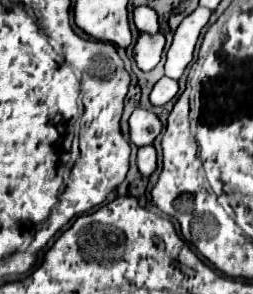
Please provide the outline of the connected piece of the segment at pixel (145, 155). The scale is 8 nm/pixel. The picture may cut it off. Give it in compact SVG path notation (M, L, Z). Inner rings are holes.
M142 146L138 148L138 170L142 176L150 176L156 170L156 150L154 146Z

